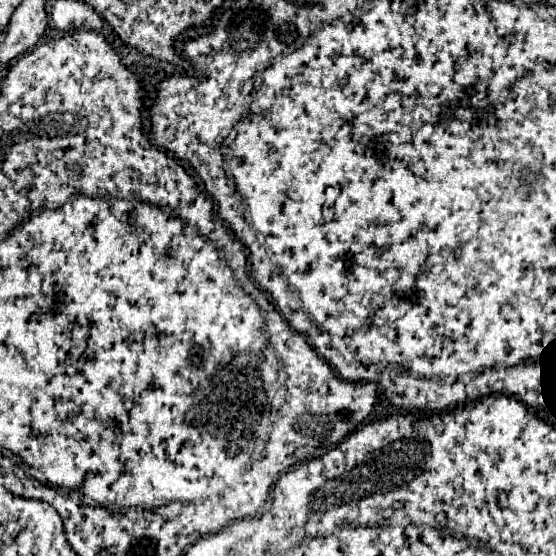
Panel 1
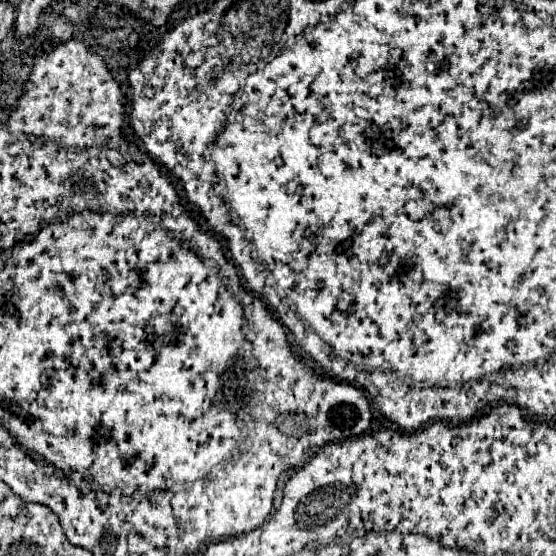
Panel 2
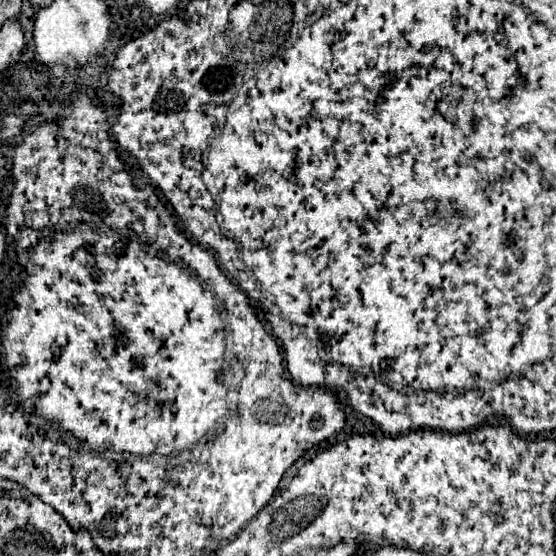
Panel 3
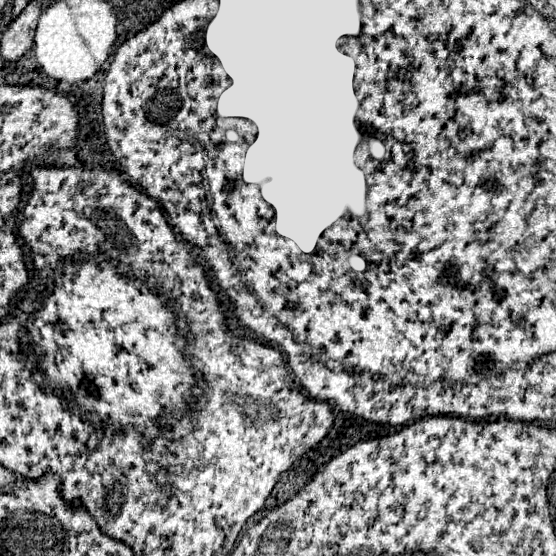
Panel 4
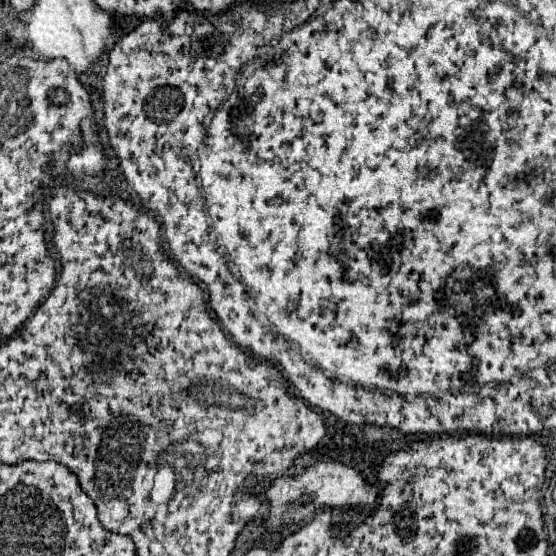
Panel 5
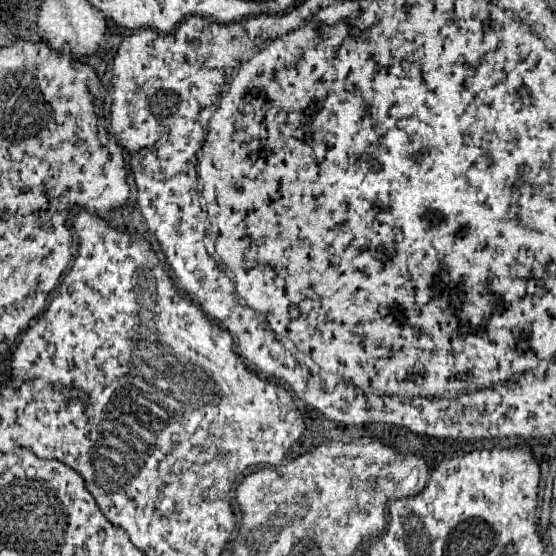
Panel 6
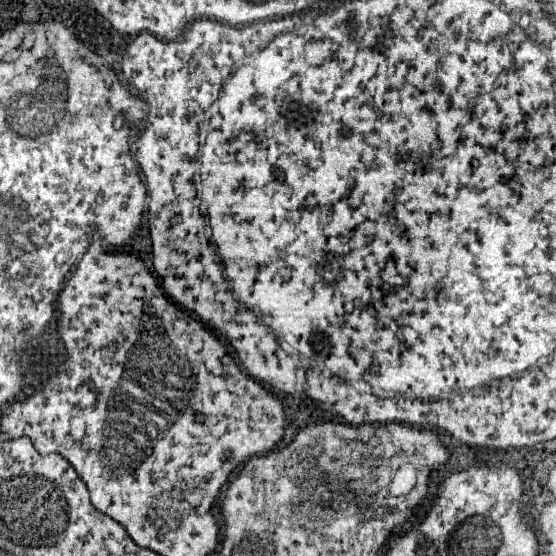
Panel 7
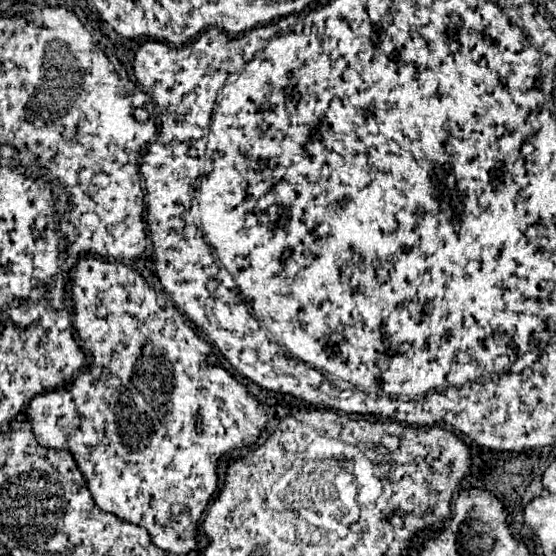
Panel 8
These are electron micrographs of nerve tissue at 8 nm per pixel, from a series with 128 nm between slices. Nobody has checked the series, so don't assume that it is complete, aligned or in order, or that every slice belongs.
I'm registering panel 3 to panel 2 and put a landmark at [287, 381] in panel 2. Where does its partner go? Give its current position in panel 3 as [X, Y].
[285, 376]

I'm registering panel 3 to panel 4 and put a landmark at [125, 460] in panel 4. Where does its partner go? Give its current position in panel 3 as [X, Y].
[124, 457]

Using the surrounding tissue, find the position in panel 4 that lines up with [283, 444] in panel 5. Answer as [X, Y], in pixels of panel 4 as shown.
[279, 443]

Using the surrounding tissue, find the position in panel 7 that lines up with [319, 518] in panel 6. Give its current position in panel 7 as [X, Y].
[319, 518]

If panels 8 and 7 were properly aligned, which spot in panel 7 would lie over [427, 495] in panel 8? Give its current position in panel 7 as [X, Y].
[430, 500]

